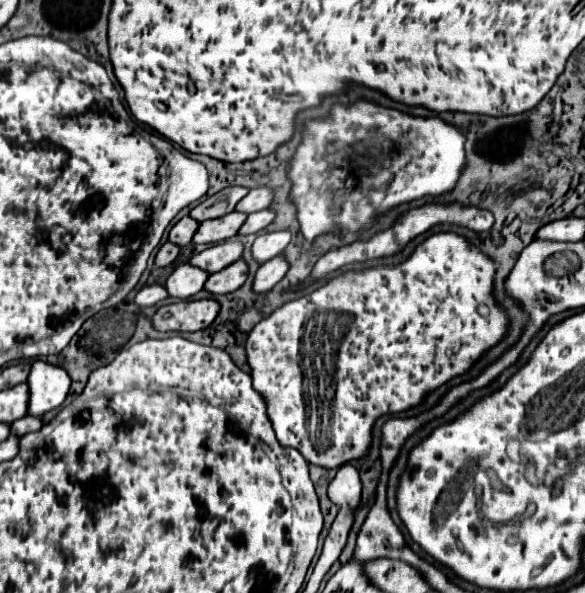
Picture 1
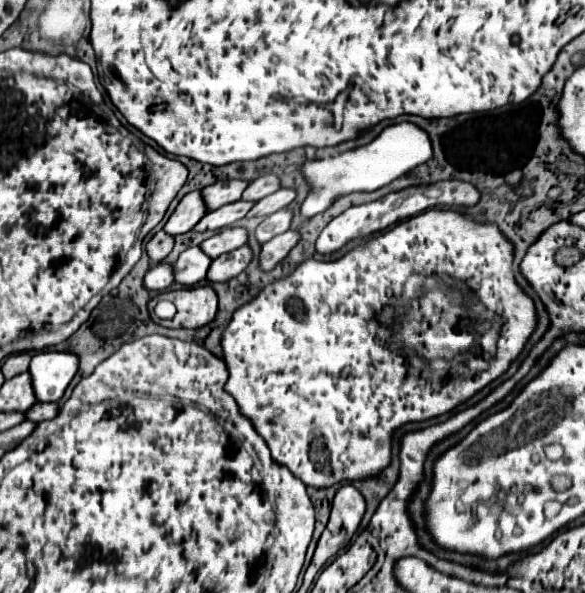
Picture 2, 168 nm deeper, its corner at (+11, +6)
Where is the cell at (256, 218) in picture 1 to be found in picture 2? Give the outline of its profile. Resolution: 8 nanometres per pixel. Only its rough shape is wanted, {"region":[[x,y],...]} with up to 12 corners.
{"region":[[279,188],[255,202],[245,218],[269,216],[295,198],[295,190]]}

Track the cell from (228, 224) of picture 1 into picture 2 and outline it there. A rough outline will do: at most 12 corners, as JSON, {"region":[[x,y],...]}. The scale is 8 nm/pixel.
{"region":[[243,200],[207,212],[195,232],[221,230],[241,220],[253,202]]}

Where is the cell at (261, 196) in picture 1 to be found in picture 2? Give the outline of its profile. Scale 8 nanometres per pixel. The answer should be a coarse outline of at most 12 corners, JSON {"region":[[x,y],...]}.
{"region":[[275,174],[261,176],[245,188],[241,198],[257,202],[279,190]]}

